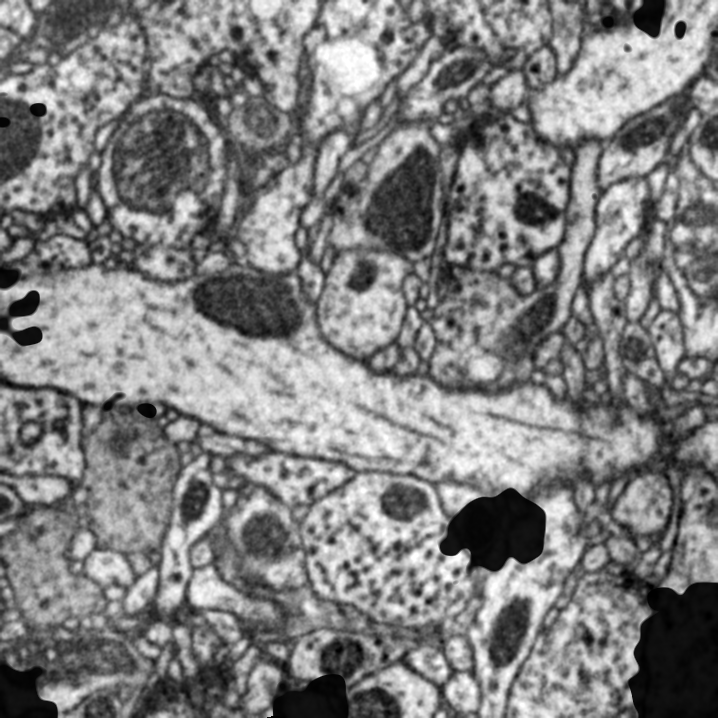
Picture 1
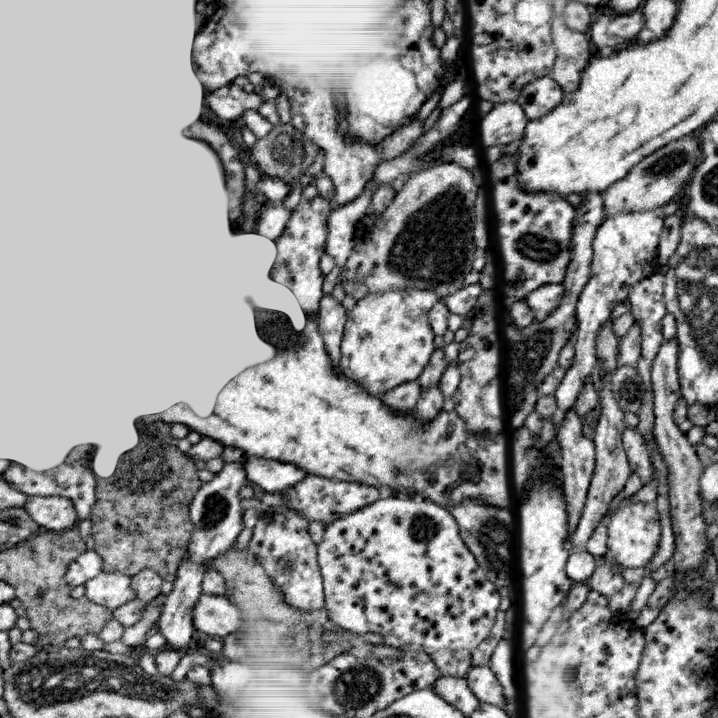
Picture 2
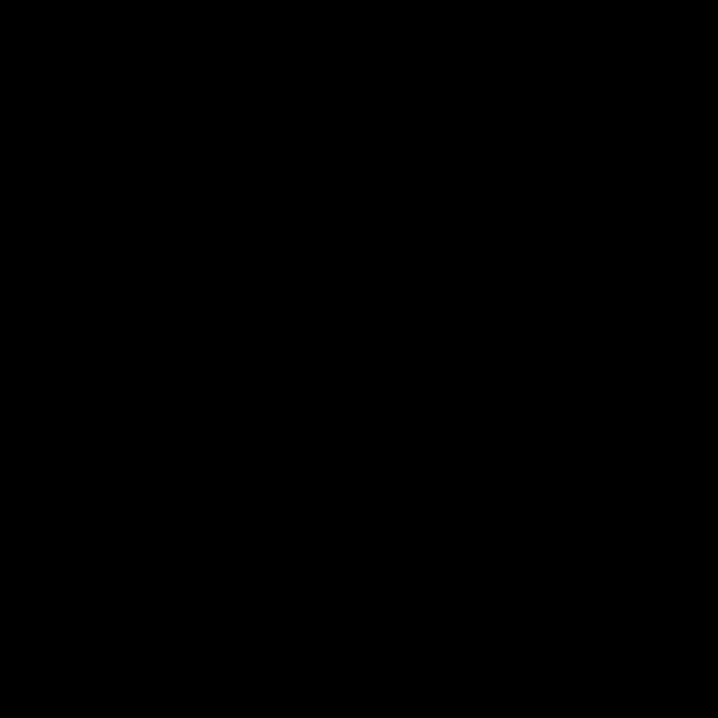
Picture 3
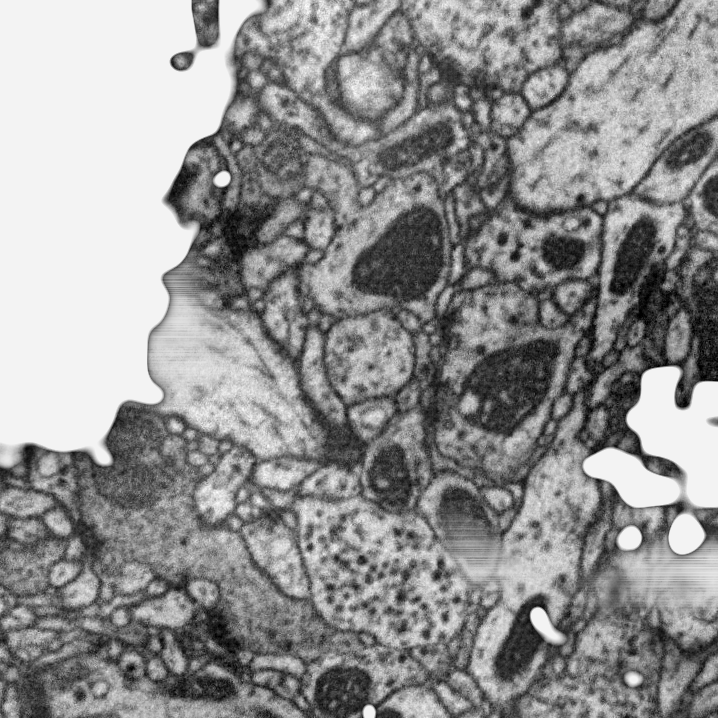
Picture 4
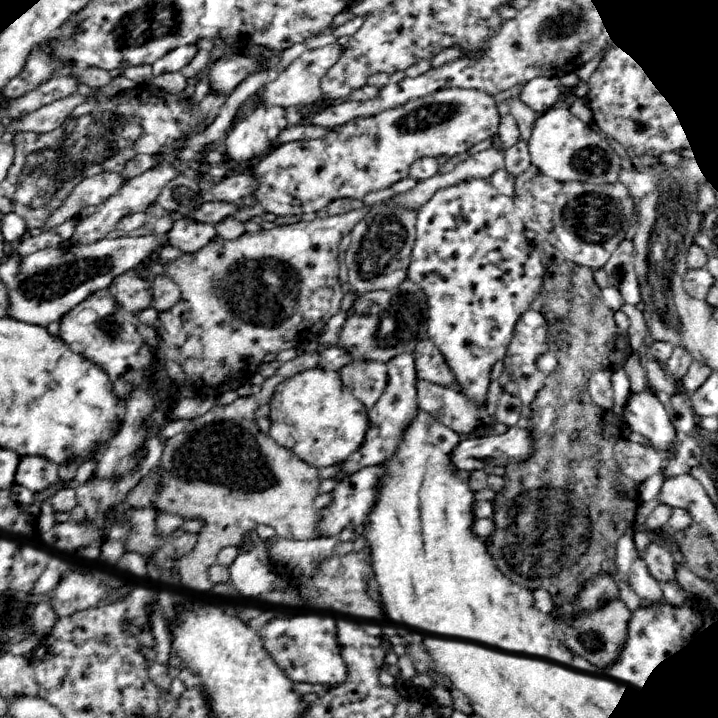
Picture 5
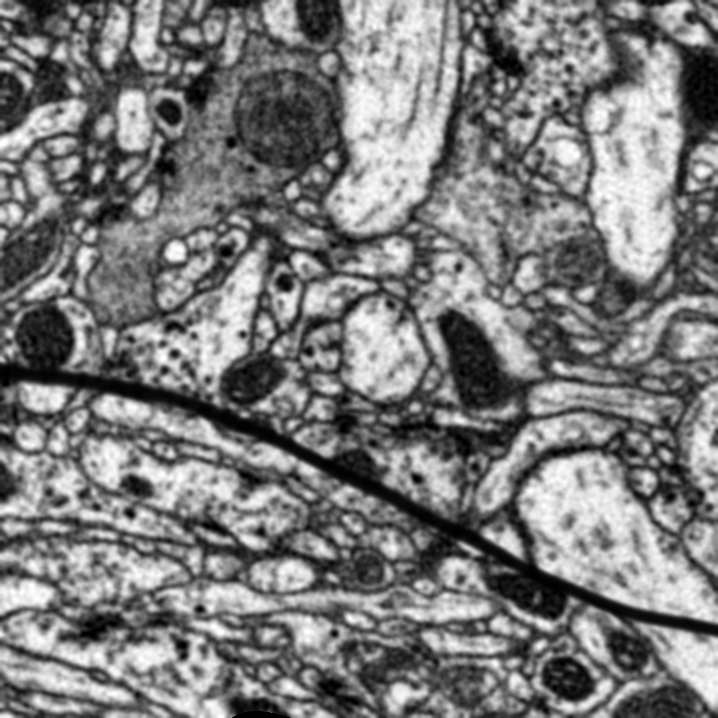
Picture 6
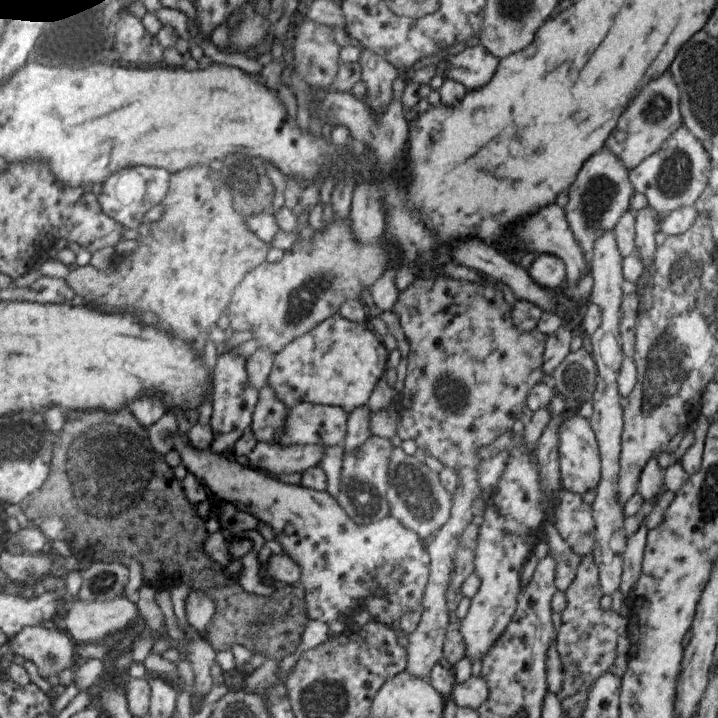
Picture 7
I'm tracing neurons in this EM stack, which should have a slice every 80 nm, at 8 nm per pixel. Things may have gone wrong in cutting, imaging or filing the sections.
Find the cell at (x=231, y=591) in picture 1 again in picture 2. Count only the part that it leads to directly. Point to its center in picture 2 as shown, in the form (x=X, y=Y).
(x=213, y=614)

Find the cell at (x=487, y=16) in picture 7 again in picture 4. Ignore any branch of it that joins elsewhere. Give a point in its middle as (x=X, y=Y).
(x=592, y=28)

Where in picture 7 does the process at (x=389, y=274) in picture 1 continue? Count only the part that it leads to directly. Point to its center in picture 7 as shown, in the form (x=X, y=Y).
(x=337, y=364)

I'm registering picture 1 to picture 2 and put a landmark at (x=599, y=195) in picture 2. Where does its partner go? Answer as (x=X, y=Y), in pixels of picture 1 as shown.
(x=596, y=158)

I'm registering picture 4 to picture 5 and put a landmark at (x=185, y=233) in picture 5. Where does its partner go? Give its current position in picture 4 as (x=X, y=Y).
(x=591, y=370)

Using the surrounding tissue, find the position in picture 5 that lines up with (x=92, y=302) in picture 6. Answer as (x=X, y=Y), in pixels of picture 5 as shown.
(x=580, y=271)

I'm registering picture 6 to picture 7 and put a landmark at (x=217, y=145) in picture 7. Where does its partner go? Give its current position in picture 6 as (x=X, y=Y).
(x=606, y=242)

